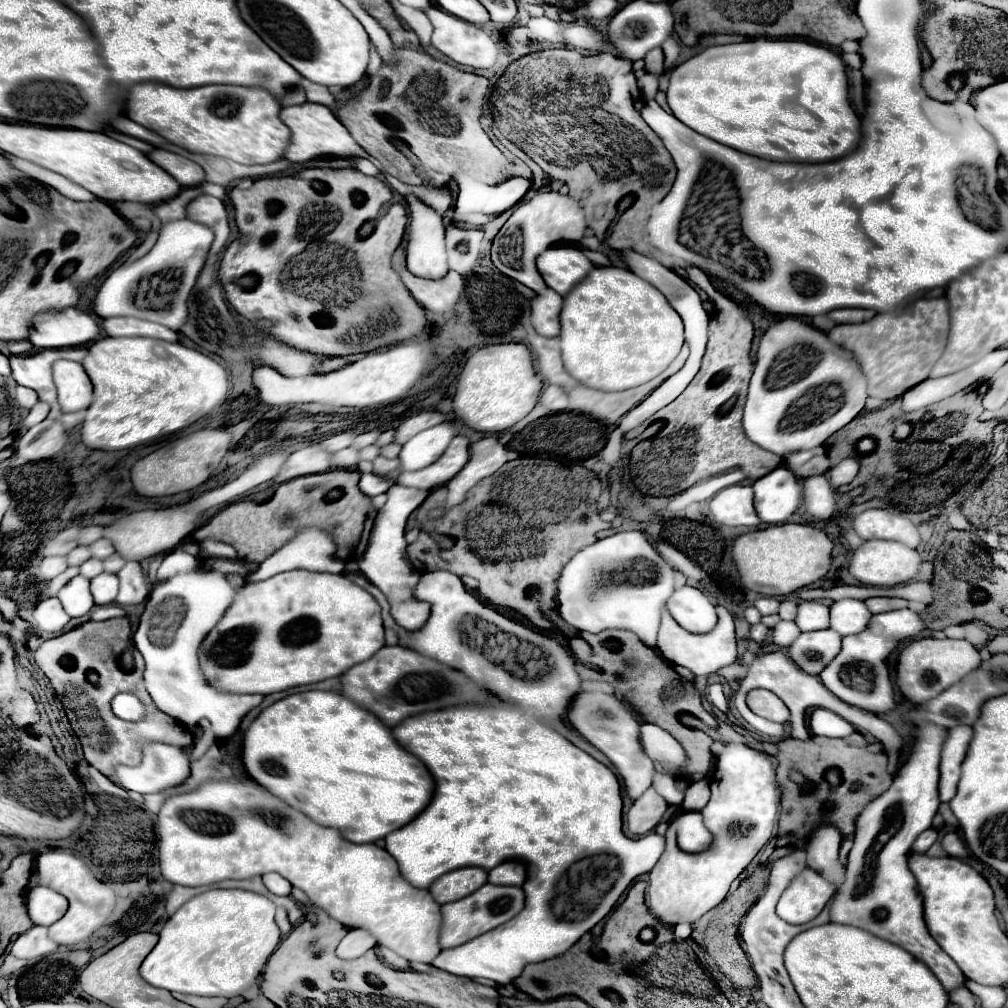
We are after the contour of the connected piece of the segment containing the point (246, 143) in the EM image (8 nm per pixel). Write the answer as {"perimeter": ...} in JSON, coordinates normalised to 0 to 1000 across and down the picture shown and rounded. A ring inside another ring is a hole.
{"perimeter":[[[141,81],[129,87],[125,113],[187,151],[218,155],[236,163],[268,163],[282,155],[284,139],[288,139],[286,125],[276,115],[278,107],[278,101],[262,87],[208,83],[181,89],[159,81]]]}

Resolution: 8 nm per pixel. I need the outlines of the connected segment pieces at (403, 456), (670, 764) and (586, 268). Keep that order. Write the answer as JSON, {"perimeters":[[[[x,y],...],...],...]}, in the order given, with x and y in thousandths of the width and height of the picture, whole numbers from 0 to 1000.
{"perimeters":[[[[438,419],[437,423],[425,425],[407,435],[397,448],[397,468],[417,466],[433,458],[452,431],[454,427],[448,419]]],[[[637,718],[635,734],[637,734],[641,748],[649,754],[651,764],[661,766],[661,768],[671,768],[671,764],[679,760],[681,756],[679,742],[667,728],[663,728],[655,720]]],[[[569,244],[544,246],[532,256],[532,264],[540,280],[556,294],[562,294],[589,266],[577,248]]]]}

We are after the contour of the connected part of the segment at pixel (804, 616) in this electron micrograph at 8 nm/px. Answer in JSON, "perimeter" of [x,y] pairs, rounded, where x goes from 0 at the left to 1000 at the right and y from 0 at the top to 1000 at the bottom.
{"perimeter":[[[794,597],[792,599],[792,611],[788,617],[790,617],[790,621],[794,621],[796,627],[817,625],[823,621],[821,601],[813,599],[813,597]]]}

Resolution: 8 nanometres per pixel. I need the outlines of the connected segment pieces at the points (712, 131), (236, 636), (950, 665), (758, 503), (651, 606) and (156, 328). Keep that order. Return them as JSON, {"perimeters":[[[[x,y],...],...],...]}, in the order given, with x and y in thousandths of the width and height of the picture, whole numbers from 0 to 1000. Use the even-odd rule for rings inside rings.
{"perimeters":[[[[752,38],[734,44],[704,46],[667,69],[661,95],[667,113],[683,127],[718,145],[760,159],[782,161],[782,155],[806,151],[806,147],[813,147],[813,139],[829,139],[837,131],[853,135],[853,119],[841,101],[841,77],[835,58],[817,46],[798,40]]],[[[288,565],[288,567],[274,569],[274,571],[260,575],[260,577],[242,579],[234,589],[232,599],[218,613],[218,619],[214,619],[214,623],[210,623],[210,627],[206,627],[206,631],[198,639],[196,651],[198,651],[198,663],[200,663],[202,673],[206,675],[206,679],[214,681],[218,687],[270,688],[270,687],[280,687],[280,685],[286,685],[286,683],[292,683],[292,681],[304,681],[304,679],[312,679],[312,677],[323,675],[323,673],[337,671],[341,665],[349,663],[351,659],[357,659],[357,657],[365,655],[365,651],[371,651],[371,647],[375,647],[379,641],[381,641],[381,623],[379,623],[379,613],[377,613],[377,601],[361,583],[353,581],[351,577],[341,573],[339,569],[317,569],[317,567],[306,567],[306,565]]],[[[942,633],[907,635],[893,647],[891,681],[903,696],[907,698],[919,696],[923,692],[929,692],[933,687],[937,687],[944,679],[952,677],[960,667],[968,665],[972,659],[974,659],[974,653],[970,649],[970,643],[966,643],[958,635],[942,635]]],[[[780,462],[748,478],[748,504],[758,520],[778,518],[792,504],[792,498],[794,478]]],[[[611,528],[609,532],[591,536],[589,540],[575,546],[558,565],[554,575],[554,605],[558,615],[569,621],[573,627],[593,629],[597,625],[625,625],[641,641],[651,639],[651,629],[655,621],[655,605],[669,587],[669,565],[657,556],[649,542],[641,536],[637,528]]],[[[107,315],[103,317],[103,327],[107,329],[107,333],[147,333],[147,335],[157,335],[157,337],[165,337],[165,339],[177,339],[179,331],[155,321],[155,319],[147,319],[147,317],[139,317],[139,315]]]]}

